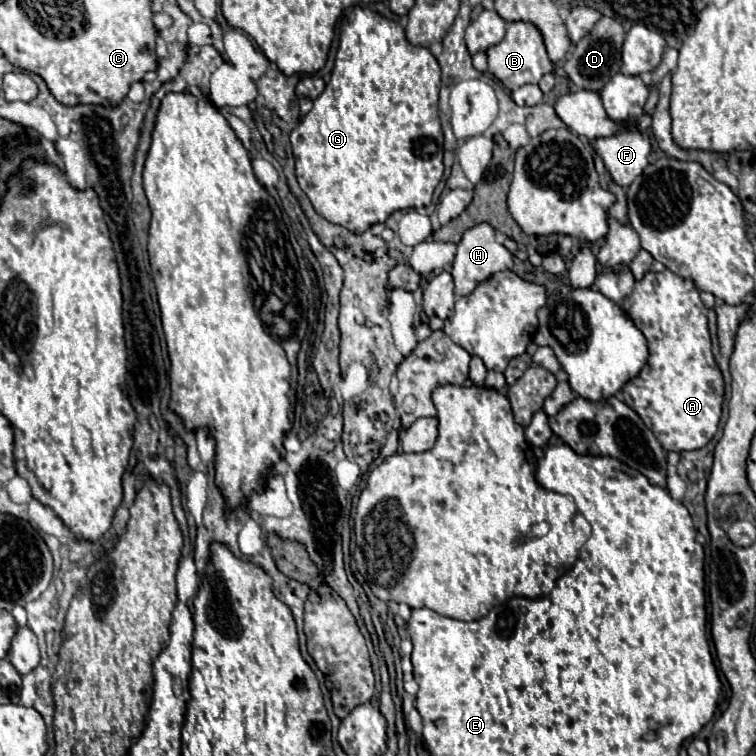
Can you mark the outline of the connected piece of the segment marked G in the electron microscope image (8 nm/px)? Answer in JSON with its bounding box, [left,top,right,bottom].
[290,6,444,234]

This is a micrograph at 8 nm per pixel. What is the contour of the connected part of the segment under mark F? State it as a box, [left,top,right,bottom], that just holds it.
[596,126,652,188]

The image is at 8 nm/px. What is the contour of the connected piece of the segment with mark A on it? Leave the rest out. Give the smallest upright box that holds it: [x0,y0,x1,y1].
[622,270,724,452]

